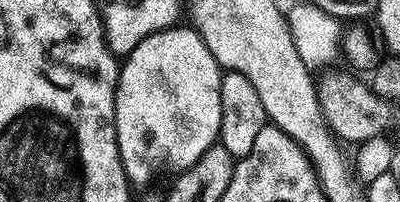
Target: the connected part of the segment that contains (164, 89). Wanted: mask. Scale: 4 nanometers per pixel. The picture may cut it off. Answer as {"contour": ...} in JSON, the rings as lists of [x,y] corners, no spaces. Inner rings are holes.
{"contour":[[[190,27],[179,28],[162,29],[161,32],[149,35],[141,43],[137,43],[137,47],[133,47],[133,51],[127,54],[119,70],[119,82],[115,92],[115,130],[117,131],[119,154],[123,160],[123,169],[127,172],[128,182],[131,183],[151,181],[158,173],[178,175],[184,169],[193,167],[193,163],[197,163],[197,159],[201,159],[201,155],[205,155],[205,151],[209,151],[209,147],[219,140],[219,128],[221,127],[221,95],[219,92],[221,91],[223,73],[219,68],[217,59],[213,59],[209,47],[205,47],[199,34]]]}

